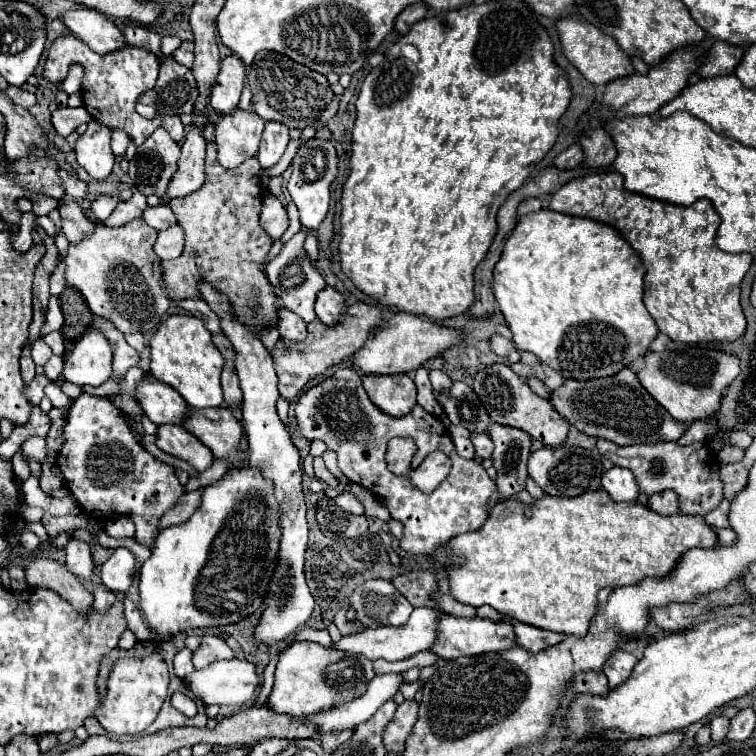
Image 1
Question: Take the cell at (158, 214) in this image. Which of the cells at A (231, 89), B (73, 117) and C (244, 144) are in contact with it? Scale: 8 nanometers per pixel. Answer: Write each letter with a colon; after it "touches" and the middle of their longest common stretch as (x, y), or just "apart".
A: apart
B: apart
C: apart

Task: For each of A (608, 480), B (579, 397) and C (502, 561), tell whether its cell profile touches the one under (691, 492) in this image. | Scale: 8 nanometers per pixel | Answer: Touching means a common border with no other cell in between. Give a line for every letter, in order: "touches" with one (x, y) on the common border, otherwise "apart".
A: touches (632, 474)
B: touches (635, 443)
C: touches (692, 514)

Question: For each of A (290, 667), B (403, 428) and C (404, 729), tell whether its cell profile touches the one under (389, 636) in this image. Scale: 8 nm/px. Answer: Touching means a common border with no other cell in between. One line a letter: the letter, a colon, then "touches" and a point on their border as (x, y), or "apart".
A: touches (351, 654)
B: apart
C: apart

